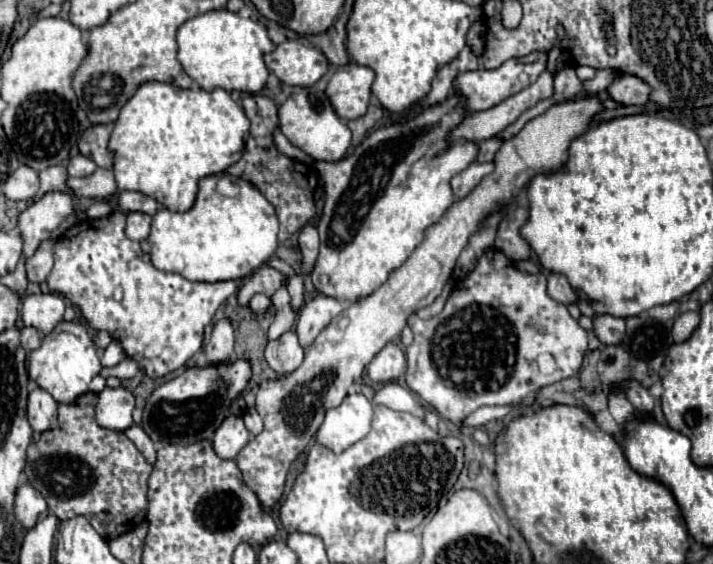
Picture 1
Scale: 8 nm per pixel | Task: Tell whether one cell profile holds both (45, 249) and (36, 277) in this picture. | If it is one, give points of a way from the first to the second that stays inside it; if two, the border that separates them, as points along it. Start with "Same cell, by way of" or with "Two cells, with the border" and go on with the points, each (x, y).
Same cell, by way of (47, 265)

